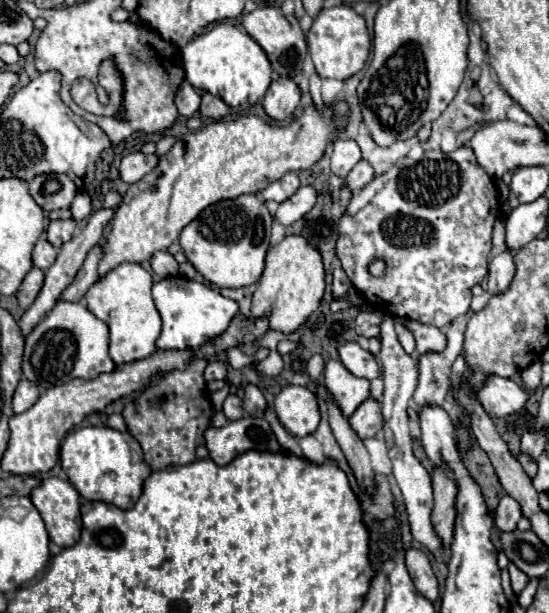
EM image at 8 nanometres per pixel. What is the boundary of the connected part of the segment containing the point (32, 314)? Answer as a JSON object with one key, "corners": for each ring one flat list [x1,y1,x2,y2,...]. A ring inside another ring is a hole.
{"corners":[[98,209,98,211,94,211,92,213,92,217,88,219,88,223,86,223,86,227,78,233,78,235,74,235,68,243,64,243,64,247,58,251,58,257,56,257,56,261,54,261,54,265,46,271,46,279,44,279,44,287,42,287,42,291,40,291,40,295,38,295,38,299,36,299,36,303,22,315,22,319,18,321,18,325,20,325,20,329,22,329,22,335,28,335,40,321,42,321,42,317,46,317,46,313,56,305,56,301,58,301,58,297,60,297,60,293,74,281,74,277,76,277,76,273,78,273,78,269,82,267,82,263,84,263,84,259,86,259,86,255,90,253,90,249,102,239,102,235,104,235,104,227,110,223,110,219,114,217,114,209]]}

